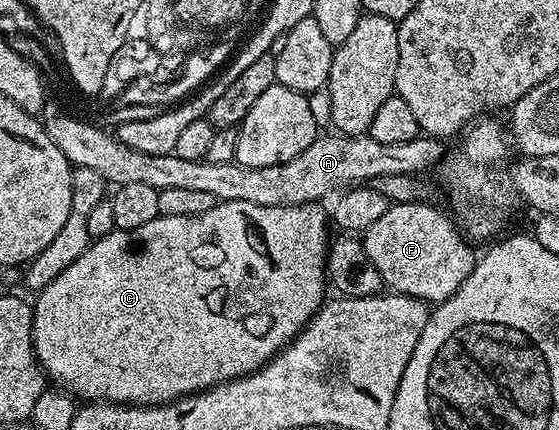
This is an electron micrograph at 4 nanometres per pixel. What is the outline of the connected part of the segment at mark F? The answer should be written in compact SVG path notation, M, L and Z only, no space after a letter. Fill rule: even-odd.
M415 200L405 204L389 203L386 214L362 233L362 239L374 270L382 274L385 289L427 300L435 306L460 289L474 270L478 256L472 253L465 233L451 215L448 217L442 209L424 203Z

